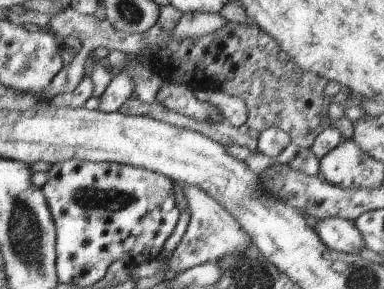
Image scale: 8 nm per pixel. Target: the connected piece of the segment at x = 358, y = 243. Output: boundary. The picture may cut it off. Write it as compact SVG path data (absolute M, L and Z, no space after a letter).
M326 218L317 220L312 228L319 240L331 250L358 255L365 250L363 238L355 228L354 221L342 218Z

